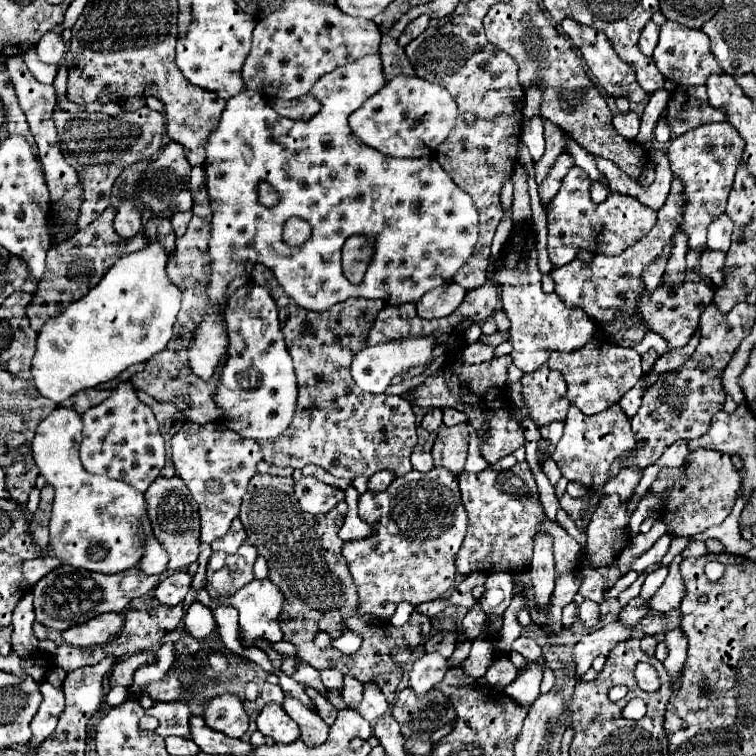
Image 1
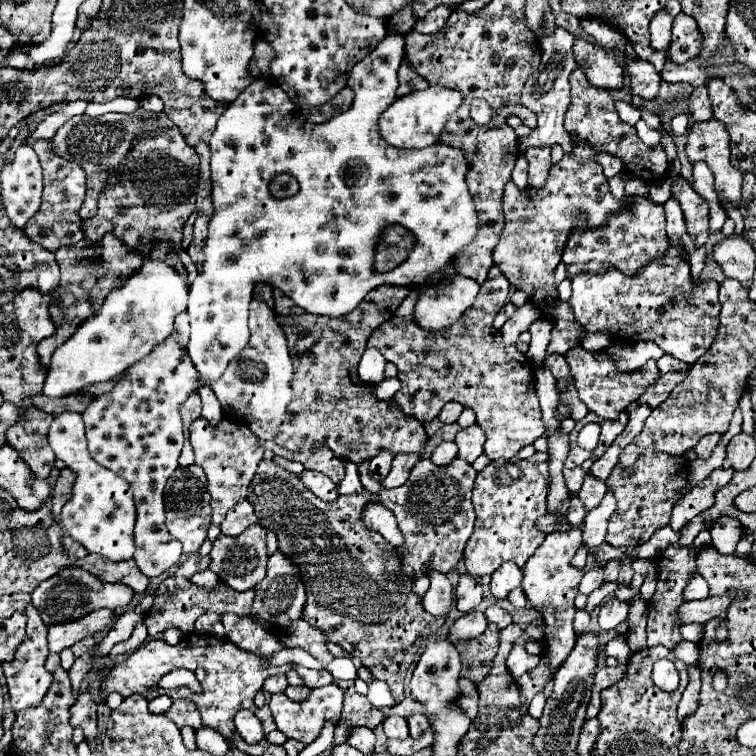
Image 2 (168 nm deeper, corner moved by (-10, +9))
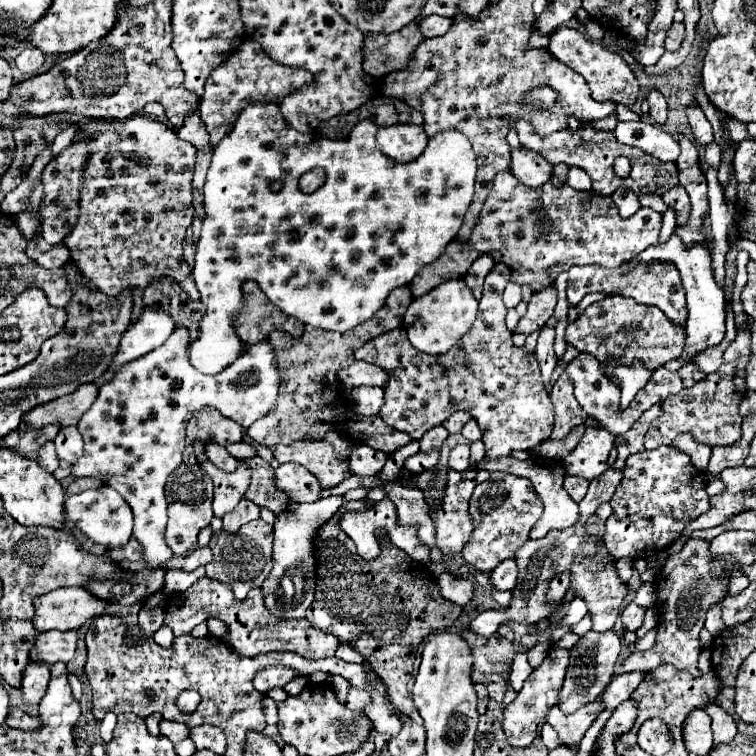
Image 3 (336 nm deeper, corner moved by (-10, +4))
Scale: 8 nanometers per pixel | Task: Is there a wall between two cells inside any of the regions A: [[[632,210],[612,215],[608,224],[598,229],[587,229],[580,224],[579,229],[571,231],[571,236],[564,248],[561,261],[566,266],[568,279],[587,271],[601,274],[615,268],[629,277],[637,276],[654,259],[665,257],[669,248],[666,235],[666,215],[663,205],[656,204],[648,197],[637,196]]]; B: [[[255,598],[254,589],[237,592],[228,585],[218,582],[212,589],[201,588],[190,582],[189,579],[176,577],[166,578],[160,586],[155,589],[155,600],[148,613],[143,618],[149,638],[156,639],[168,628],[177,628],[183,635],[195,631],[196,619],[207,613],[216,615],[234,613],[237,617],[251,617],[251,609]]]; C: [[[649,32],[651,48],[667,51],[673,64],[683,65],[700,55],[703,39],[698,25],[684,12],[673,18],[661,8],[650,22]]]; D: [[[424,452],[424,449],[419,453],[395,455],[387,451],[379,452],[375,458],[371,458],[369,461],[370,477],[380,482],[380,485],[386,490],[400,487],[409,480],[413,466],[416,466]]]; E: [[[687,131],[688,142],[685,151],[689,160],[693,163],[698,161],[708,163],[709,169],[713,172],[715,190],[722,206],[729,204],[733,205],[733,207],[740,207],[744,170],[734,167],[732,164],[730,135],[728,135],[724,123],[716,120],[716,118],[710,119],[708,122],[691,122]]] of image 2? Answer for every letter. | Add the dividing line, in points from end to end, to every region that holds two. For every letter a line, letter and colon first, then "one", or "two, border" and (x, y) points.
A: one
B: one
C: two, border (674, 18), (672, 20), (670, 43), (667, 51)
D: two, border (395, 455), (392, 458), (388, 472), (380, 482)
E: one

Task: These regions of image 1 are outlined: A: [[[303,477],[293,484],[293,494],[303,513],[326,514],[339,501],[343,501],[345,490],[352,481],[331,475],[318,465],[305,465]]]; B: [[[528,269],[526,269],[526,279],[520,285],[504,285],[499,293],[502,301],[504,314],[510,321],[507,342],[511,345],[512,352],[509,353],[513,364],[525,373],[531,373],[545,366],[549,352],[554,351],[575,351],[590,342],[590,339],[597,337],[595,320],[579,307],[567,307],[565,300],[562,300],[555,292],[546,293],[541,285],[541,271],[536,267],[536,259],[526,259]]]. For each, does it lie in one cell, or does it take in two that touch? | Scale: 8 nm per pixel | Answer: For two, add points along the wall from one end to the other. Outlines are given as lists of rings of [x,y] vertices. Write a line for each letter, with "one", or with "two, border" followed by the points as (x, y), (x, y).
A: two, border (304, 476), (313, 475), (327, 484), (338, 486), (344, 490)
B: one

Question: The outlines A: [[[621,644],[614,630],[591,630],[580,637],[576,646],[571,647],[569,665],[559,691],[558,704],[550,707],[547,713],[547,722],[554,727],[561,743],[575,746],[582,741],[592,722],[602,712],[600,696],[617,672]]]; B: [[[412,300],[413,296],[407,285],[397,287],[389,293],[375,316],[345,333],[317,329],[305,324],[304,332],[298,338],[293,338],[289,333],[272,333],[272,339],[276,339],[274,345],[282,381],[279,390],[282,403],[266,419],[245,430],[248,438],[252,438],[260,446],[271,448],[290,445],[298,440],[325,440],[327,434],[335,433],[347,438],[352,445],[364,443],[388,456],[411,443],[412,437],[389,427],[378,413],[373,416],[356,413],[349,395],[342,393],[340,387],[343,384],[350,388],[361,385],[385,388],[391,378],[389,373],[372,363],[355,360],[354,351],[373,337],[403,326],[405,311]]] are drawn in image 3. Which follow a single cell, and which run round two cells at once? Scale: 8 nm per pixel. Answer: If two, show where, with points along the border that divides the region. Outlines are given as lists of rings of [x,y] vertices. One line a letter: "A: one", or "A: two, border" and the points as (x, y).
A: two, border (599, 697), (584, 704), (570, 714), (565, 714), (557, 705)
B: two, border (355, 360), (337, 373), (341, 384)

